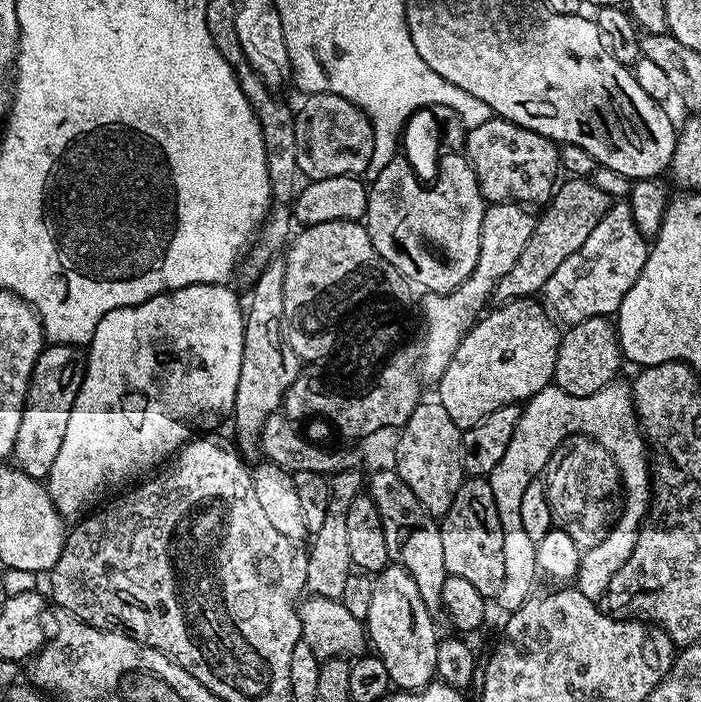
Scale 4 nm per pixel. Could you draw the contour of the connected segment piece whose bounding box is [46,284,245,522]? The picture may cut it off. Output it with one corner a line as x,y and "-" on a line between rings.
191,284
185,288
177,288
175,292
163,292
161,296
152,296
141,304
110,310
110,314
106,314
102,322
98,322
98,330
94,330
92,342
86,348
84,381
78,390
78,398
74,398
74,410
70,410
70,422
66,426
66,434
62,437
58,458
54,458
54,470
50,470
46,481
50,498
58,514
64,517
65,521
72,522
83,517
89,510
95,509
101,502
119,493
125,486
159,469
169,457
179,452
189,440
193,439
194,434
219,429
216,427
219,426
220,419
231,413
234,406
234,394
238,390
238,374
242,370
245,313
242,311
242,300
239,300
230,289
228,284

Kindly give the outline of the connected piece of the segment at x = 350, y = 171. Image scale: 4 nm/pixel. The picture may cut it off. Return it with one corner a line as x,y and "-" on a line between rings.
314,92
296,112
298,166
308,180
360,176
367,173
374,154
374,130
368,115
338,94

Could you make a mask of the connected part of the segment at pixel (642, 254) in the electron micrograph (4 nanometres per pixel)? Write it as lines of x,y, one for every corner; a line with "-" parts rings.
613,203
606,218
594,226
586,242
582,242
582,246
574,250
558,270
554,270
550,282
546,282
542,303
548,315
564,326
595,316
611,317
620,309
622,298
630,286
634,286
648,257
648,250
644,233
634,226
631,203

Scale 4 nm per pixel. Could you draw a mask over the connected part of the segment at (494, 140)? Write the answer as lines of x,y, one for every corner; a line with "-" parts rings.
493,118
483,126
468,129
468,140
464,143
463,151
472,164
474,174
478,178
480,193
488,204
523,204
525,206
543,206
552,199
552,193
558,187
556,175
561,175
560,149
557,141
548,140
534,130
526,130
509,120

